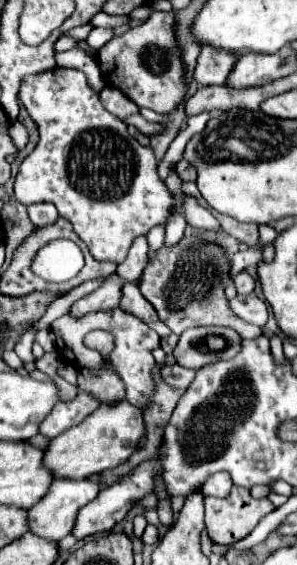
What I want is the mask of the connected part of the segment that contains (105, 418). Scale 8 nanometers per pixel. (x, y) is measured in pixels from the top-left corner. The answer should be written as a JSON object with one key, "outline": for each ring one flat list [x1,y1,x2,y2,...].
{"outline":[[128,400,102,404,94,410,82,424,68,428,60,436,52,438,46,448,44,464,54,470,56,478,90,478,106,470,112,470,124,464,138,448,140,438,144,438,144,418,142,410,132,406]]}

